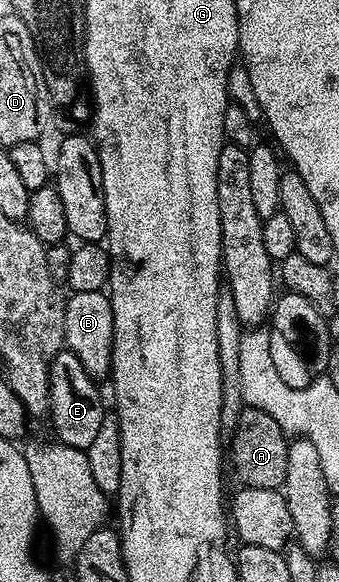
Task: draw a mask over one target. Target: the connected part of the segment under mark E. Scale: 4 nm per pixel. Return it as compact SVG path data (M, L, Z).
M68 350L60 351L50 363L50 411L48 421L54 427L57 443L85 450L92 446L100 422L108 414L108 408L102 405L102 396L98 393L95 377L90 376L80 366L80 358Z

